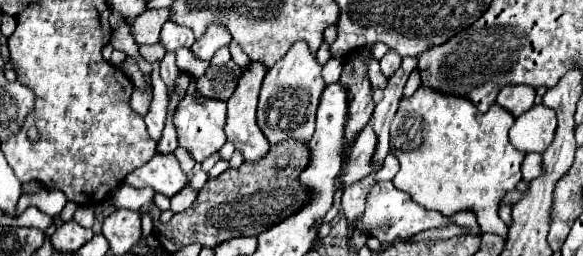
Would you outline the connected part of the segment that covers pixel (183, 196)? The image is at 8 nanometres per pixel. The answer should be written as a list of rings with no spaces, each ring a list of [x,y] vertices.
[[[186,186],[181,189],[181,191],[179,191],[179,193],[170,200],[171,211],[173,211],[173,213],[179,213],[179,211],[189,209],[189,207],[191,207],[191,203],[195,201],[193,193],[195,193],[195,197],[197,197],[197,191],[193,191],[190,186]]]

